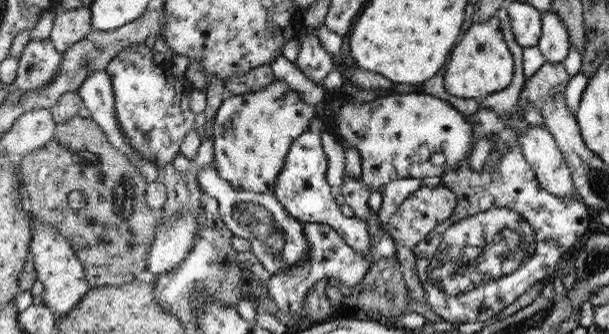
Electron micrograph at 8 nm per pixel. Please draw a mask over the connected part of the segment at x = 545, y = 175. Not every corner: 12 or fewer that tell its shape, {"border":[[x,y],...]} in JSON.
{"border":[[547,127],[520,134],[526,160],[539,169],[541,190],[578,198],[570,166]]}

